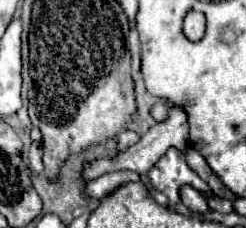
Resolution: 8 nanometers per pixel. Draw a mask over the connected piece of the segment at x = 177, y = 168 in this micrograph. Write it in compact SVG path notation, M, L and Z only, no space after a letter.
M171 147L157 165L149 171L149 179L155 185L157 191L165 193L169 197L169 205L175 207L179 203L179 187L189 183L201 193L209 193L209 185L185 163L179 149Z

